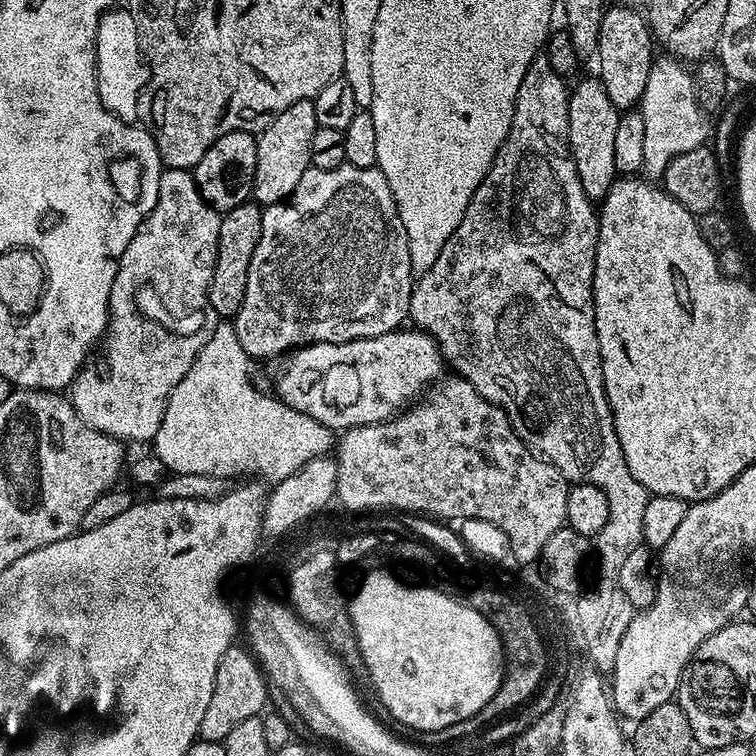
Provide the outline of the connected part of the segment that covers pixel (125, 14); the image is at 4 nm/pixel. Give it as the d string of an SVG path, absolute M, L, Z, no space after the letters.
M115 8L100 16L96 31L96 77L102 104L122 121L135 123L139 117L139 101L147 83L147 67L140 54L137 23L126 8Z

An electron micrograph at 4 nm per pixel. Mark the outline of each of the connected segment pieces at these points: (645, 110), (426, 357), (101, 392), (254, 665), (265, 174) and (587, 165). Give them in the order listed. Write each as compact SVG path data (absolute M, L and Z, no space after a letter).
M671 54L660 55L653 59L650 78L646 78L646 90L638 105L646 133L644 136L646 158L642 172L652 182L663 177L666 166L670 166L670 162L678 158L678 154L686 154L686 150L703 148L710 140L710 124L703 120L705 117L696 97L696 81L689 65Z
M404 331L341 344L306 344L297 348L294 354L283 357L275 395L286 406L310 414L310 418L333 430L391 420L437 383L442 376L440 371L446 368L440 347L428 333Z
M165 167L161 171L160 181L158 182L158 202L154 206L154 210L150 210L150 214L142 222L142 226L134 234L134 238L130 238L130 246L126 246L126 254L122 254L120 265L118 266L118 274L112 283L110 306L108 307L108 330L105 332L102 341L104 360L98 361L97 364L95 362L85 364L80 369L75 380L72 381L70 399L77 417L82 422L86 422L86 426L90 426L94 430L112 437L113 441L116 442L120 442L120 440L155 441L158 434L158 426L162 426L162 418L166 414L166 402L170 398L174 386L178 386L178 382L182 382L182 378L186 378L186 370L190 370L190 366L194 366L194 358L198 358L202 346L206 346L206 342L210 342L210 334L214 334L218 323L217 314L210 306L208 291L214 278L214 262L218 254L220 217L221 213L215 212L204 201L202 194L198 194L196 177L189 169Z
M244 646L228 648L222 654L222 662L218 662L218 674L214 674L214 694L210 694L210 706L206 706L206 715L200 723L199 739L223 742L238 722L246 722L246 718L260 716L265 711L268 694L269 683L251 651Z
M299 100L294 106L286 106L286 110L273 115L270 126L256 136L258 146L258 170L254 170L254 186L251 199L261 206L277 204L287 200L298 186L302 174L310 167L310 138L314 138L314 130L318 127L312 100Z
M599 78L579 80L571 85L568 93L568 149L572 152L582 190L586 190L589 200L600 202L618 178L614 166L614 138L622 112L610 102L610 94L606 94L606 86Z

